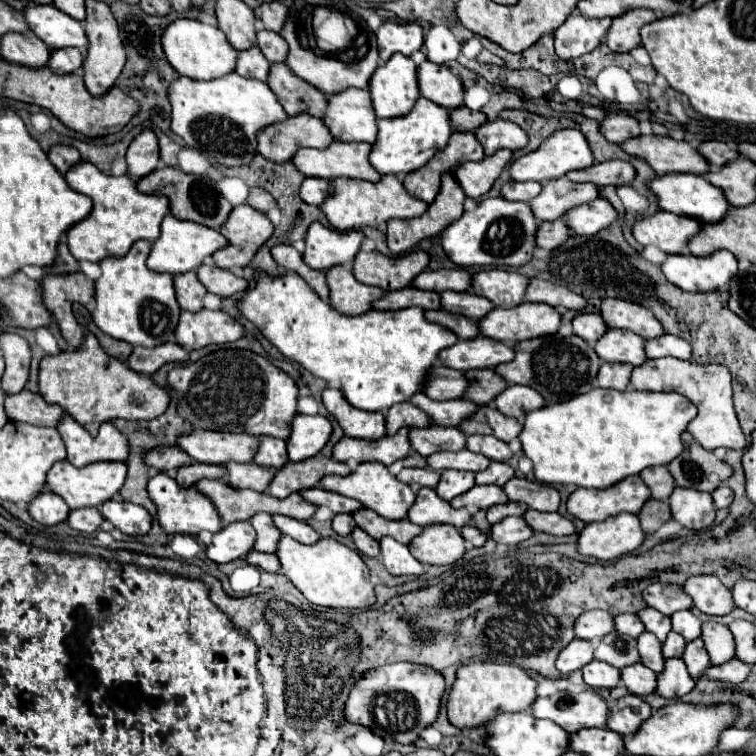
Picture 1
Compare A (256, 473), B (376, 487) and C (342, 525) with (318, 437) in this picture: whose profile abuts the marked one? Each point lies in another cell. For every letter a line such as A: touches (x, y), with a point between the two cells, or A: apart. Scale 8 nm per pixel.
A: apart
B: apart
C: apart

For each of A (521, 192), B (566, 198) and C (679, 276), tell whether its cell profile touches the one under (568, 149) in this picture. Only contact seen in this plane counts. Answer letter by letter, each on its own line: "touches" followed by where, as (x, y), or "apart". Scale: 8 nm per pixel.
A: touches (526, 181)
B: touches (554, 179)
C: apart

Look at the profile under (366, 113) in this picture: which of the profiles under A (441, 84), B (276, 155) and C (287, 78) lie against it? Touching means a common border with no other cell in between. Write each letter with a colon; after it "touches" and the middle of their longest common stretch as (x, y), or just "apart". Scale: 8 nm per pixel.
A: apart
B: touches (329, 129)
C: touches (326, 107)

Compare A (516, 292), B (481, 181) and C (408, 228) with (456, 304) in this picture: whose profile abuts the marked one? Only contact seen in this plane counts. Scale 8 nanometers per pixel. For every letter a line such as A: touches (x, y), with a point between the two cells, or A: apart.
A: touches (483, 296)
B: apart
C: apart

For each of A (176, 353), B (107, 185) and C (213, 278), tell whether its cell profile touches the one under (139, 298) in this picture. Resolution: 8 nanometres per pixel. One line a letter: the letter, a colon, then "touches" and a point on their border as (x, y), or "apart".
A: touches (153, 346)
B: touches (128, 249)
C: apart

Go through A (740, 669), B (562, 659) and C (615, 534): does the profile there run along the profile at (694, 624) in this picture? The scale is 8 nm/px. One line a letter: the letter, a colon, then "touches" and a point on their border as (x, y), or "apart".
A: apart
B: apart
C: apart

